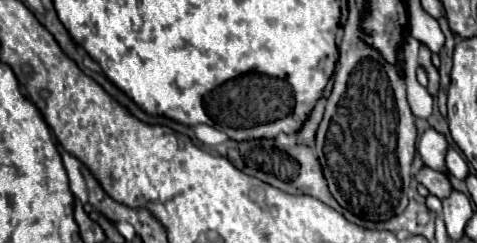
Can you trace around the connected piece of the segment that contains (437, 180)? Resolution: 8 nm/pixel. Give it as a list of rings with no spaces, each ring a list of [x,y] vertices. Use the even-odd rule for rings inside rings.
[[[421,167],[421,169],[417,171],[415,179],[417,179],[421,185],[425,185],[431,195],[435,195],[435,197],[439,197],[439,199],[443,199],[445,195],[449,195],[449,191],[451,191],[451,183],[447,181],[447,177],[445,177],[443,173],[439,173],[439,171],[429,169],[429,167]]]

